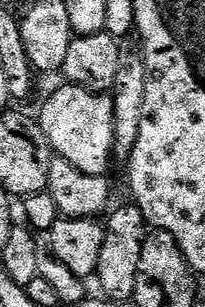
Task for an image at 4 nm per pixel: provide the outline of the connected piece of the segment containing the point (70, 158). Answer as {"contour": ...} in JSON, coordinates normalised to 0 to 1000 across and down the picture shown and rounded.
{"contour":[[[302,274],[210,332],[180,394],[254,492],[424,573],[493,577],[527,564],[561,446],[551,443],[551,339],[522,306],[459,306],[390,280]]]}

